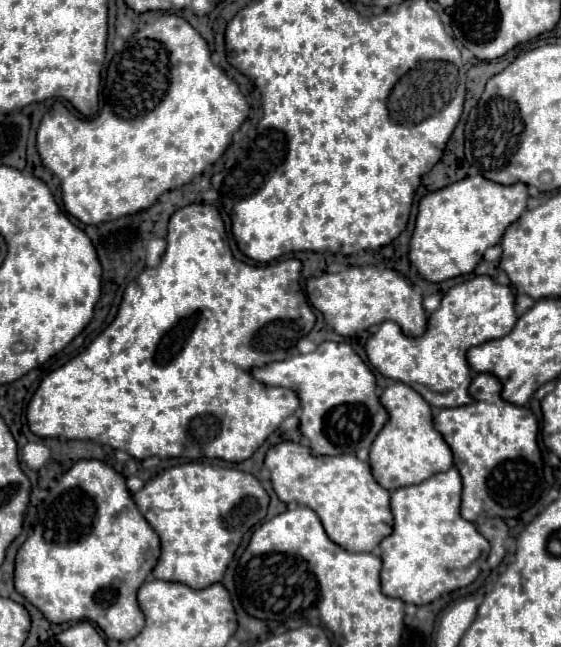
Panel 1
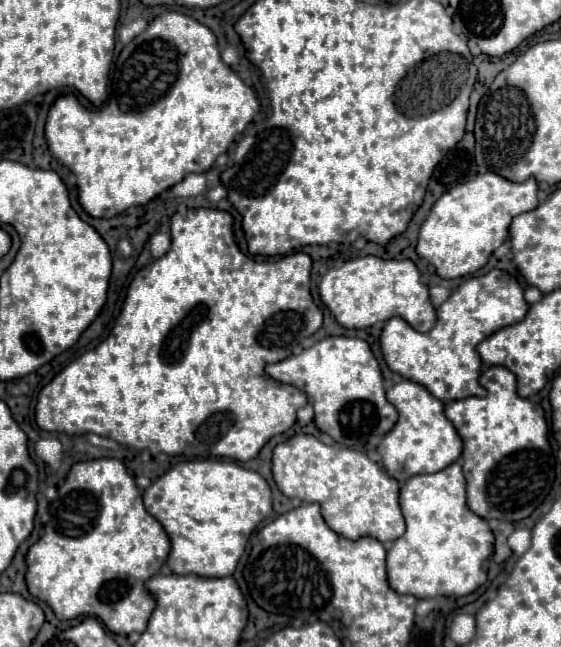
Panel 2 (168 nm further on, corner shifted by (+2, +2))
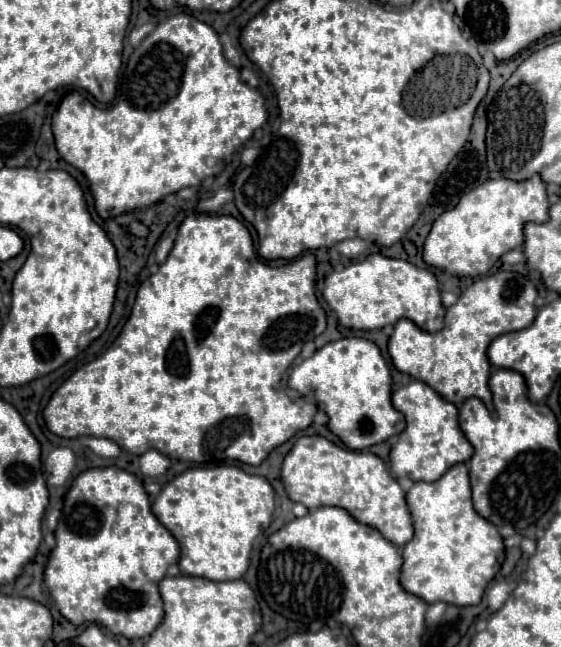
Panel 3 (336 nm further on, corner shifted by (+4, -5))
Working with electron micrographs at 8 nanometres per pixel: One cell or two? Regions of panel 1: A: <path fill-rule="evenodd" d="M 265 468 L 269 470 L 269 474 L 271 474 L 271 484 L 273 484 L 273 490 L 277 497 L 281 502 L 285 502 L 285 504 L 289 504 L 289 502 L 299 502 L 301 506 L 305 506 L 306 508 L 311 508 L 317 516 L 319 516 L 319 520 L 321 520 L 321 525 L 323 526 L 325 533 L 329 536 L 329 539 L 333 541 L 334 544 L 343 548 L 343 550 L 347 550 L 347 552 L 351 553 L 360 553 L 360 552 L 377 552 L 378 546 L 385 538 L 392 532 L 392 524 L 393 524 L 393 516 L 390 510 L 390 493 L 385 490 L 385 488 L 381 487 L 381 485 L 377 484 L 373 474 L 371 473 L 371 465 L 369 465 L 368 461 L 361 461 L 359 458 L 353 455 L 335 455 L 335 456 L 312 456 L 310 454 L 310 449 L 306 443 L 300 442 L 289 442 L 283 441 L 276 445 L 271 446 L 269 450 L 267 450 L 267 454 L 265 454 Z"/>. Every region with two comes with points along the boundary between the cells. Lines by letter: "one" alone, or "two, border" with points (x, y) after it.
A: one

